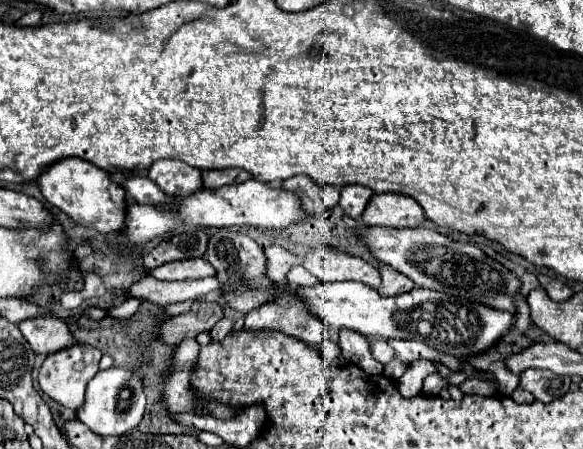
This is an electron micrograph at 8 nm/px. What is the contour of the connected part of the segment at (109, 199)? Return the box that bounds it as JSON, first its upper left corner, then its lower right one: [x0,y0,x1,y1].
[35,159,125,235]

